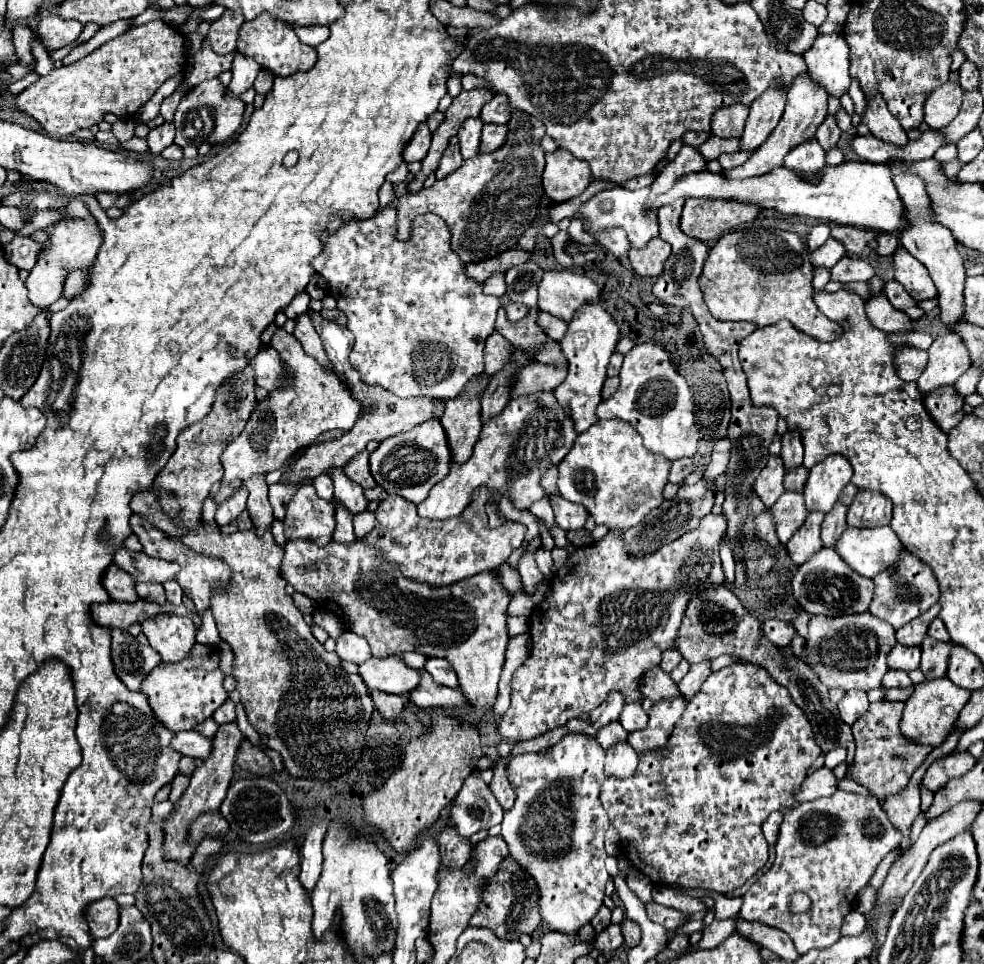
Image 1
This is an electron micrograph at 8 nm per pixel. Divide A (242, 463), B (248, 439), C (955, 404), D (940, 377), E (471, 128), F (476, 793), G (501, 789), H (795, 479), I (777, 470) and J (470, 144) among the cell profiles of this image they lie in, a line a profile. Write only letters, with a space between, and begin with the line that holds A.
A B
C
D
E J
F
G
H
I

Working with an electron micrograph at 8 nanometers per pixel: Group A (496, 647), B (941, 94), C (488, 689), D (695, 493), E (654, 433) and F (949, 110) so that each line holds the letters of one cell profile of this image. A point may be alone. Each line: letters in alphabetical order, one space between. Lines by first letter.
A C
B F
D
E

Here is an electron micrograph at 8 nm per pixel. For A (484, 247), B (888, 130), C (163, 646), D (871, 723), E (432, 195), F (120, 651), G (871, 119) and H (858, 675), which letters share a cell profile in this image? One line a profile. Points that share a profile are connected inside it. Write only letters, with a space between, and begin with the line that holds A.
A E
B G
C
D
F
H

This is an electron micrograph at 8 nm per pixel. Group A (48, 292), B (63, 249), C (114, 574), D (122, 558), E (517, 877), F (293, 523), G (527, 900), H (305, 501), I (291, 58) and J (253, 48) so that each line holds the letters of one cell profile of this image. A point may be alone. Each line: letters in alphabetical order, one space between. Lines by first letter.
A B
C
D
E G
F H
I J

